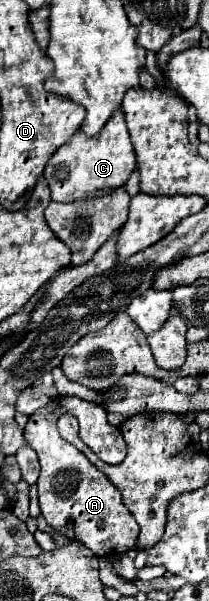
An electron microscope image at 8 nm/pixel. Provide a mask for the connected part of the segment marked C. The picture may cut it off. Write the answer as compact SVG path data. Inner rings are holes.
M116 111L98 137L90 139L82 131L78 131L66 145L62 145L50 157L44 171L44 179L50 185L52 201L72 203L84 197L94 197L100 189L114 191L118 187L124 187L134 169L136 169L136 155L130 141L130 133L126 129L124 113Z

